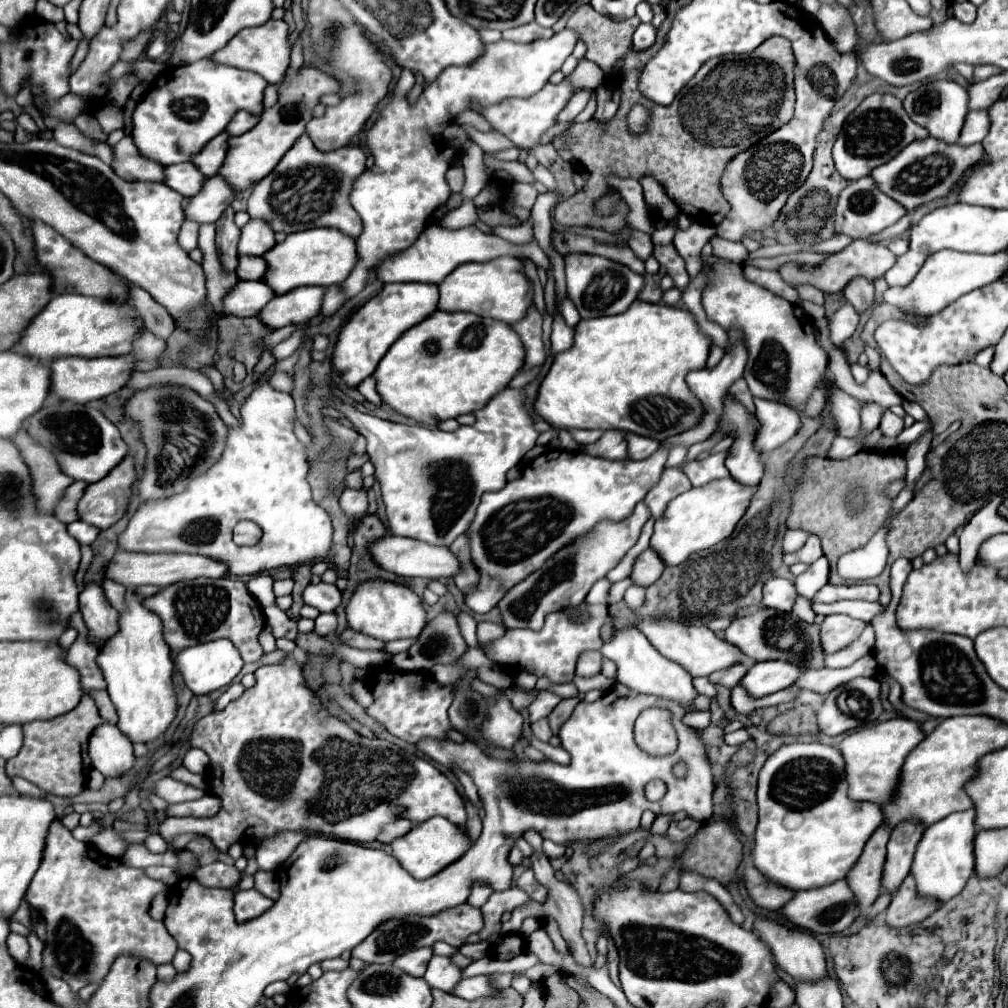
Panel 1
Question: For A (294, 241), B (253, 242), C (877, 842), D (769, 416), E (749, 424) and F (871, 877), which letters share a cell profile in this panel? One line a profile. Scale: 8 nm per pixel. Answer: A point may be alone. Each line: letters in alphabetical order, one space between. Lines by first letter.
A
B
C F
D
E

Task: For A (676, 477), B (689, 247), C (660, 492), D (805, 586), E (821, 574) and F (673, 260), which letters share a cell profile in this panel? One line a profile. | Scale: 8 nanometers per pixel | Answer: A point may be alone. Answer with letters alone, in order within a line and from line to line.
A C
B
D E
F

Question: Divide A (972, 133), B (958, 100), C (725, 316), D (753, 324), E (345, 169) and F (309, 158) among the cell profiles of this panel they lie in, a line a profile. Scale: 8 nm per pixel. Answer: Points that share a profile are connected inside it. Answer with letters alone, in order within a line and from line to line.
A
B
C D
E F

